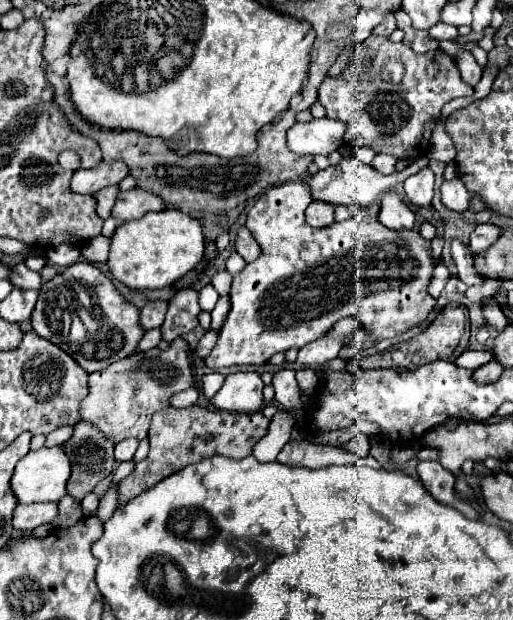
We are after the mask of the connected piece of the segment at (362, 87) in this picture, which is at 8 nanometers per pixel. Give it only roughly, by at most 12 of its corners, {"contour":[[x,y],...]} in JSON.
{"contour":[[370,35],[376,57],[324,79],[350,151],[428,153],[442,107],[472,95],[456,61]]}

